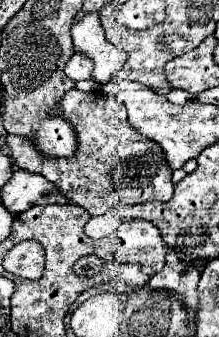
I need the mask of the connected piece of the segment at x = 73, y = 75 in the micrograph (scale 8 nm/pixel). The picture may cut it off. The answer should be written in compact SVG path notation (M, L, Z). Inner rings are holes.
M76 52L76 54L70 58L70 64L66 64L64 72L66 72L66 76L68 76L70 80L78 82L78 80L90 80L90 78L92 78L92 68L94 68L94 62L92 62L88 56Z

